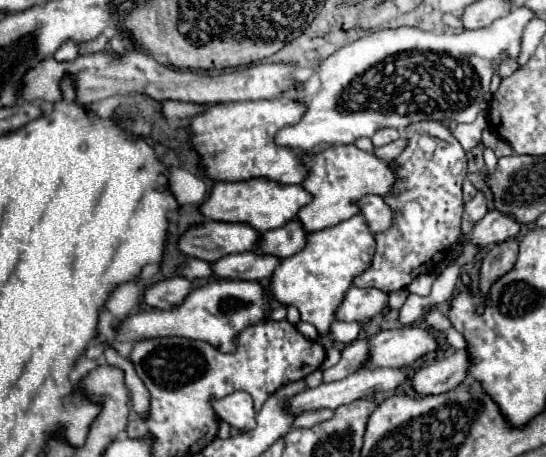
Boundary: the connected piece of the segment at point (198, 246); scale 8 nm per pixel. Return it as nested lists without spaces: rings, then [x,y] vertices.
[[[206,221],[188,229],[178,241],[178,247],[190,257],[214,263],[226,255],[256,249],[260,237],[262,233],[246,223]]]

